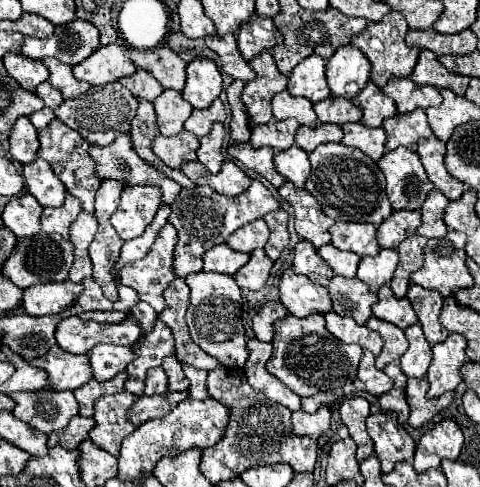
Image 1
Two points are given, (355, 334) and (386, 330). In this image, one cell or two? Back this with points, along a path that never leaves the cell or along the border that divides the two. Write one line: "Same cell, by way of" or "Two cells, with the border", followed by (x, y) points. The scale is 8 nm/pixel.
Two cells, with the border (365, 325), (369, 330), (377, 332), (384, 340), (383, 349), (376, 357)

